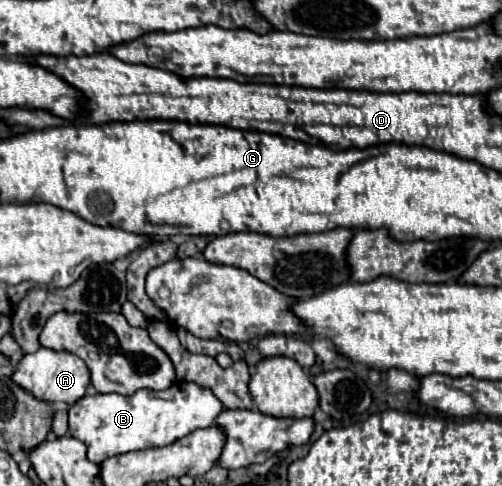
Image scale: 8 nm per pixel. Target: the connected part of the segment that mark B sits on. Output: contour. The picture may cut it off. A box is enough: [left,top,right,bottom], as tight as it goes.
[68,381,222,463]

